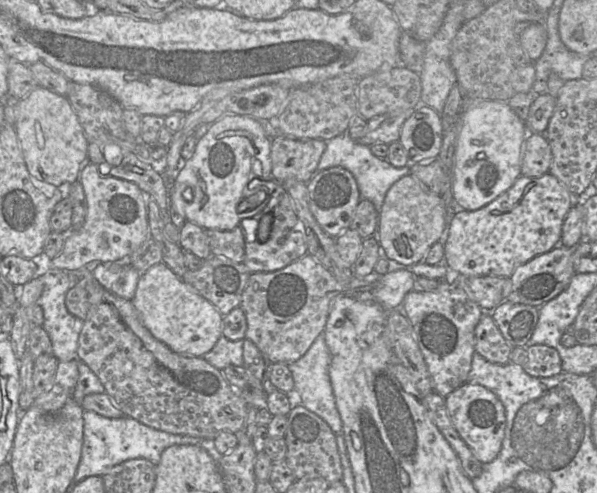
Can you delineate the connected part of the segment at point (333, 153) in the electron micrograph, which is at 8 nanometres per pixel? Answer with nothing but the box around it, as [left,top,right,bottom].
[316,133,410,213]

